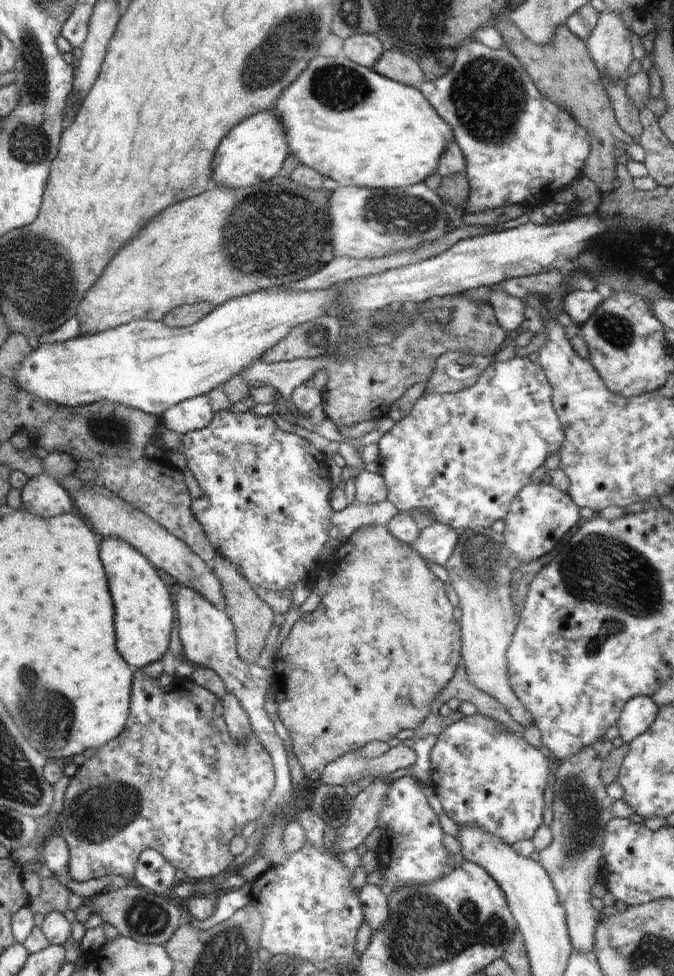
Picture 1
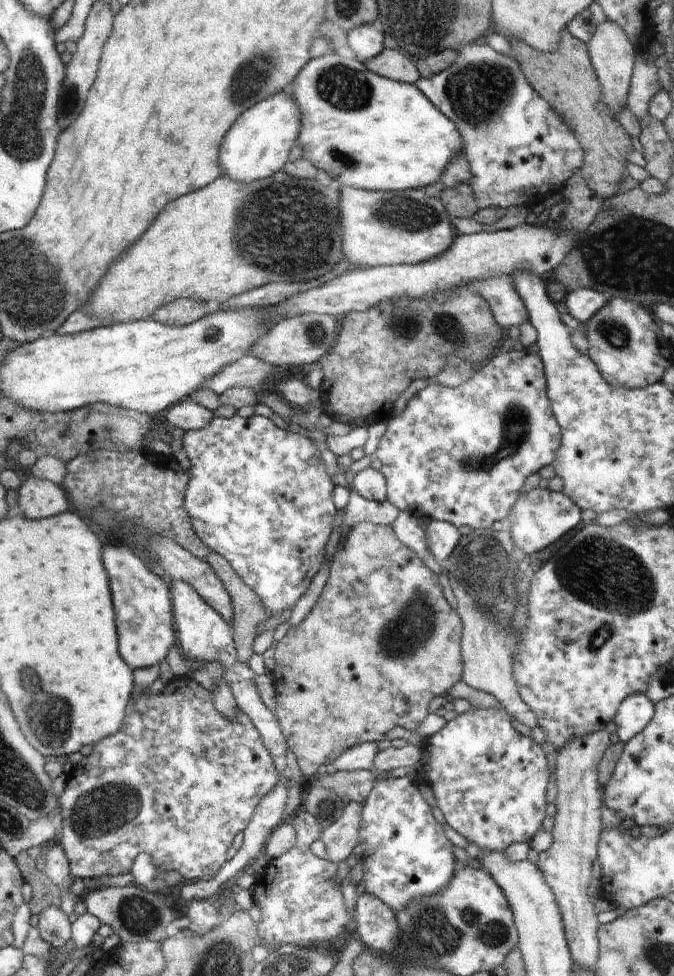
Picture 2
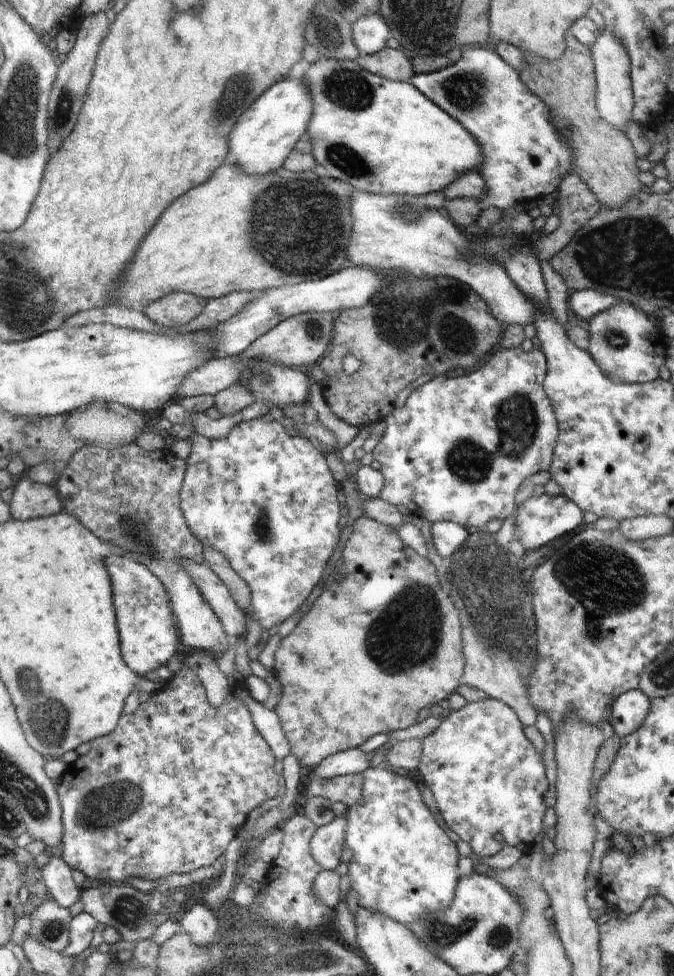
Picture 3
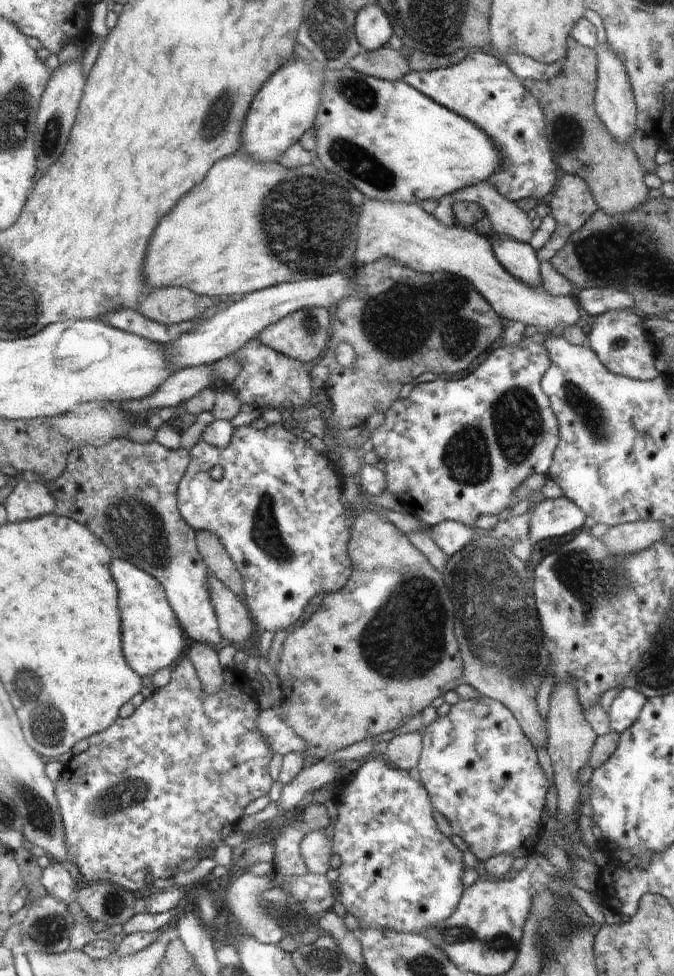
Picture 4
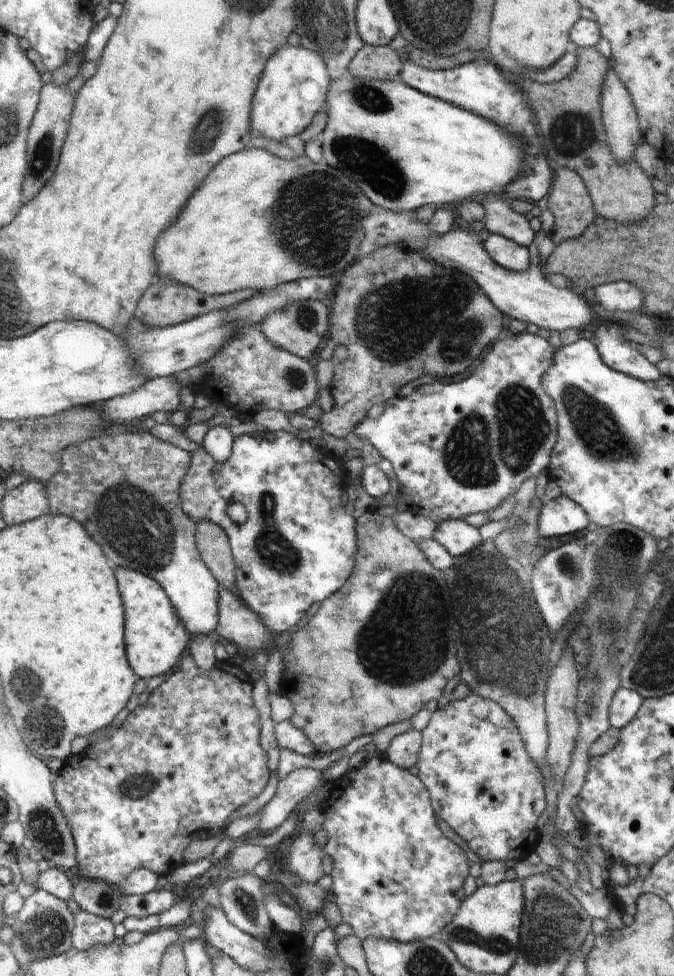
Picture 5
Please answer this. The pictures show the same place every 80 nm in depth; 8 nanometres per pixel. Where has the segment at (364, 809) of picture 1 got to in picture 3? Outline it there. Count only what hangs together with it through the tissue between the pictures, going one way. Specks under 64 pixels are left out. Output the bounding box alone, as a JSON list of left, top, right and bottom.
[310,811,347,871]

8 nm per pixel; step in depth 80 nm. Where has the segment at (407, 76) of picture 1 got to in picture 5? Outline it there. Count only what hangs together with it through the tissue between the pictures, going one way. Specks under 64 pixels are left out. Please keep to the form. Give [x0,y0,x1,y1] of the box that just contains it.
[347,45,402,80]

